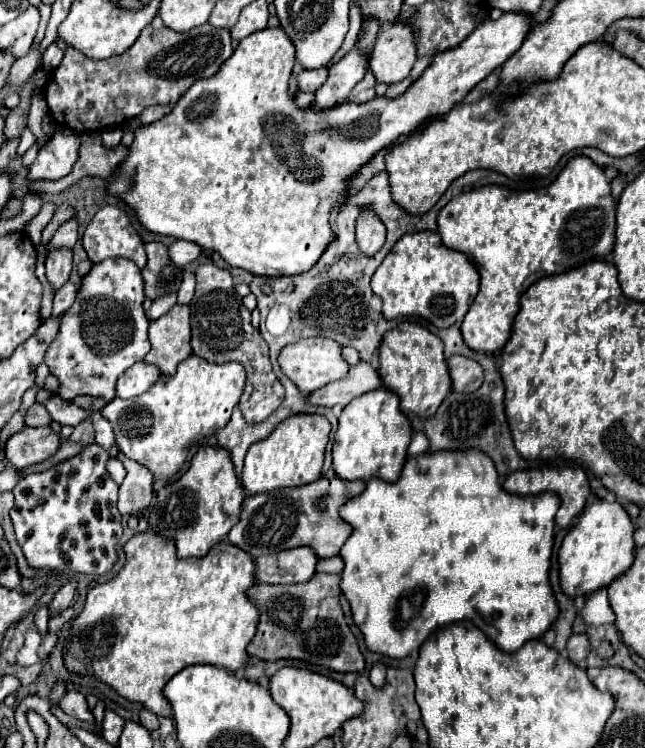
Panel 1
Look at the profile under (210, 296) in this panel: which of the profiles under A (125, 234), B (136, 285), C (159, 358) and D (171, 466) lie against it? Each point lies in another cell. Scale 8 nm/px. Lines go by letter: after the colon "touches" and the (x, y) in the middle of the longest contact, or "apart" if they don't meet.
A: apart
B: apart
C: touches (190, 329)
D: touches (224, 363)

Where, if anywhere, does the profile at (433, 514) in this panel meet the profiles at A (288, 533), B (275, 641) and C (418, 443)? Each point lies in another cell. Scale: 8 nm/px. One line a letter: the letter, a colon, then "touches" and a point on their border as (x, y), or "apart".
A: touches (347, 521)
B: touches (339, 584)
C: touches (419, 454)

